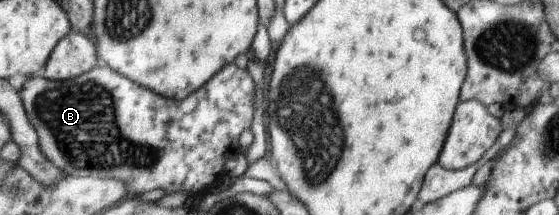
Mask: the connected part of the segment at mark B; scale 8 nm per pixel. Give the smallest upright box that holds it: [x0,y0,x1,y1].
[18,63,254,197]

